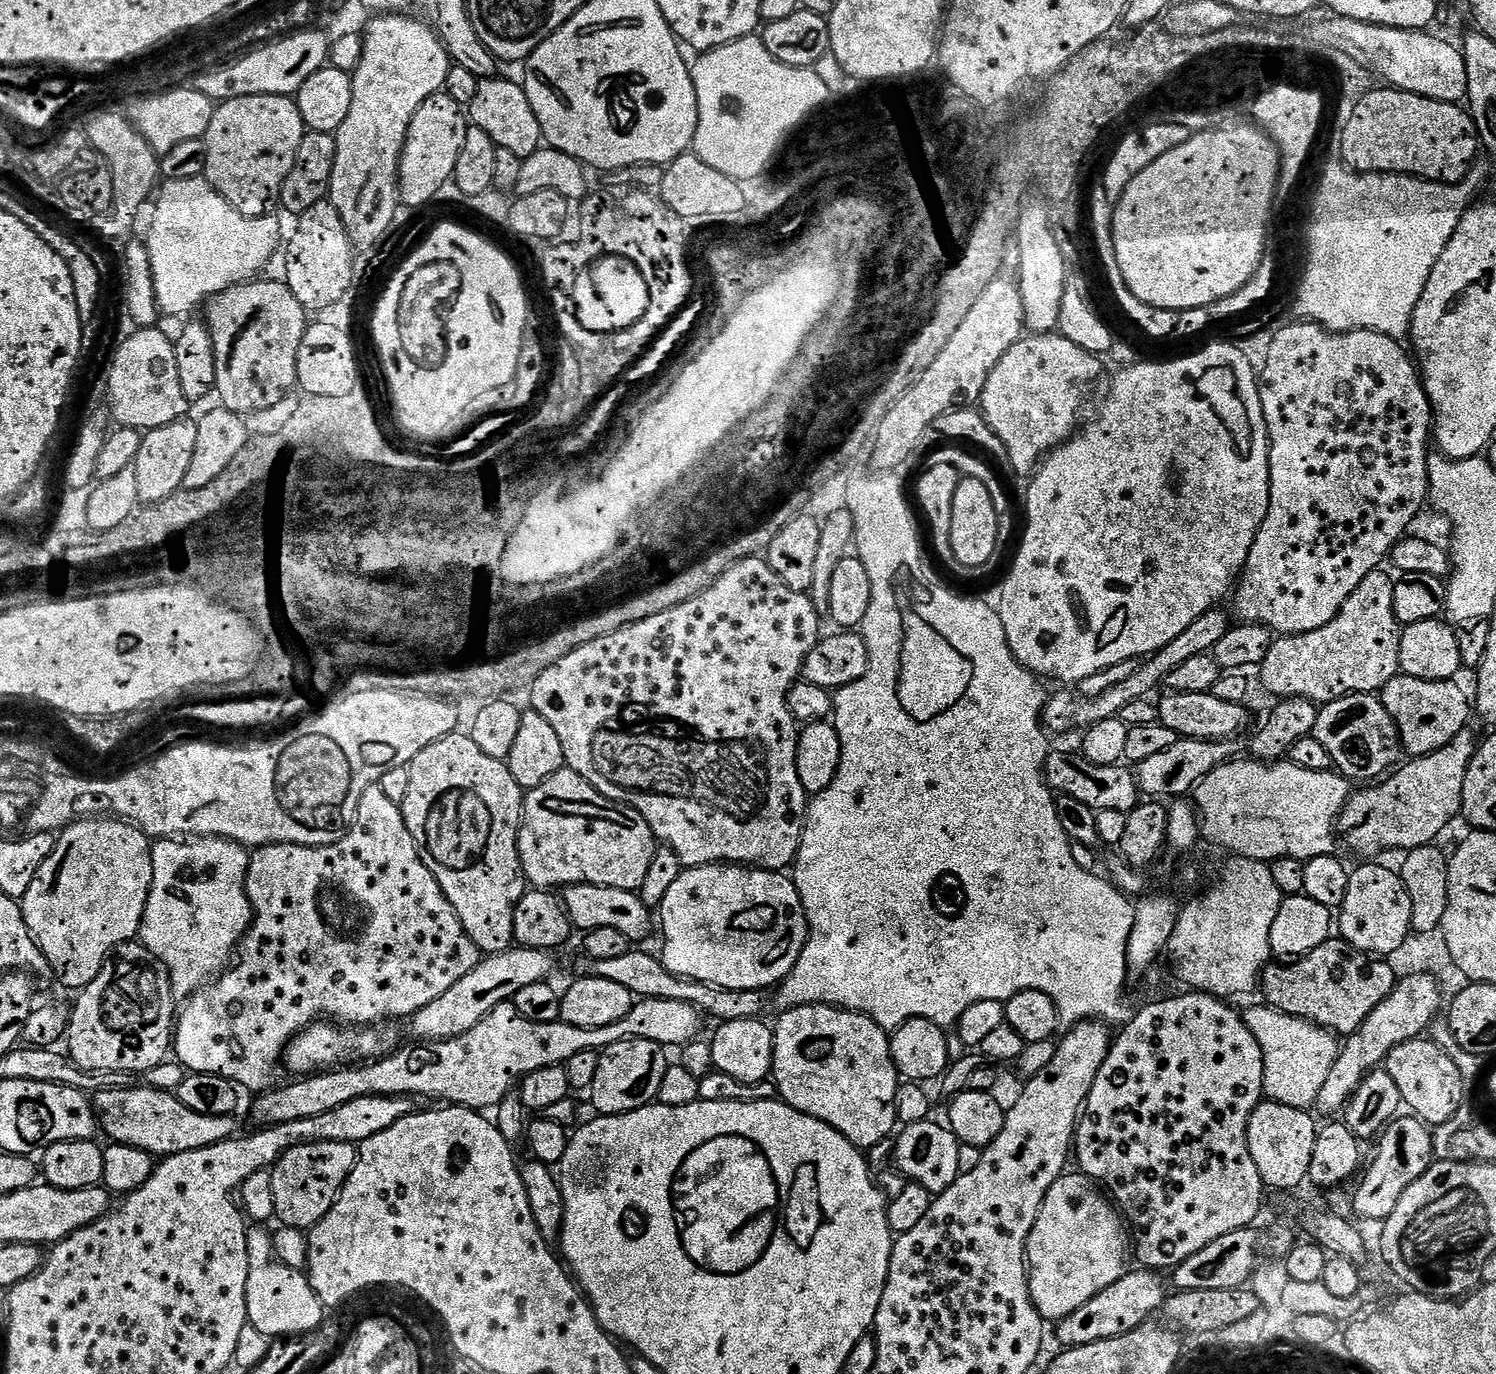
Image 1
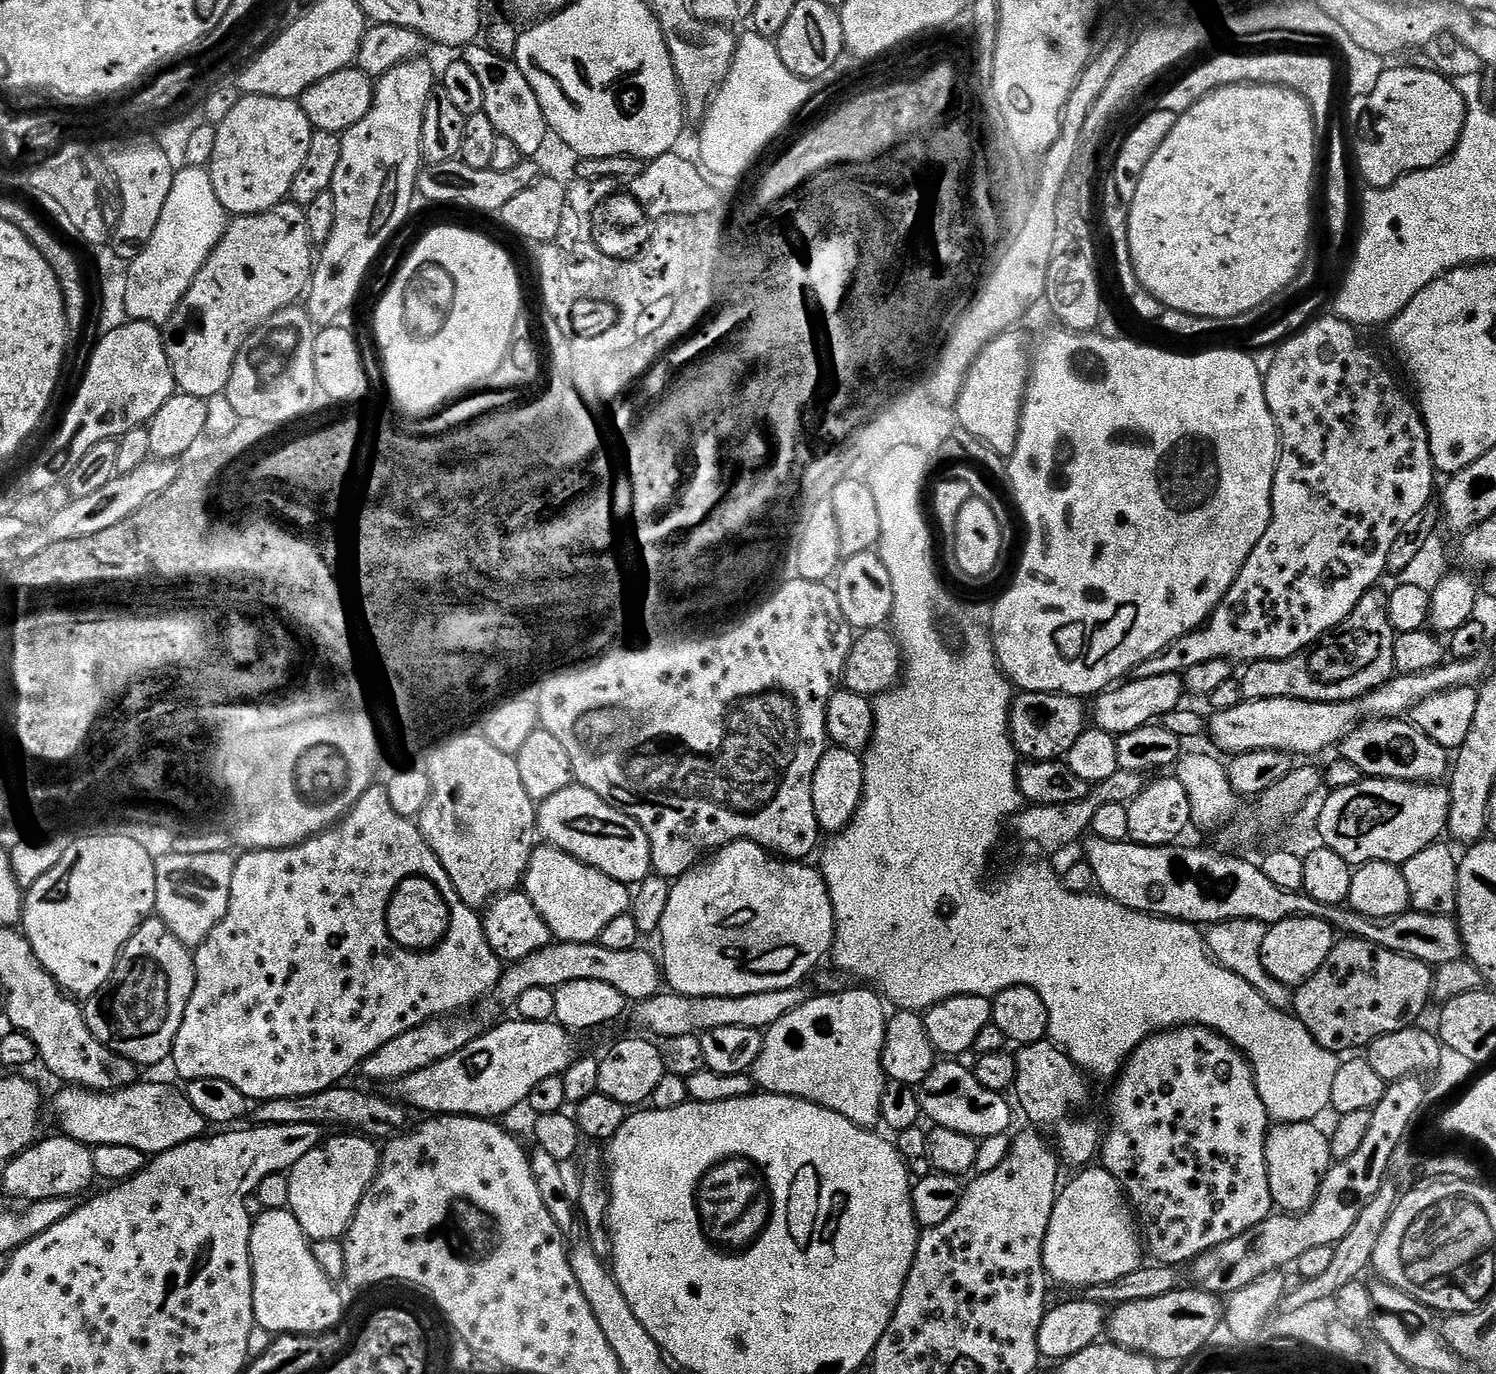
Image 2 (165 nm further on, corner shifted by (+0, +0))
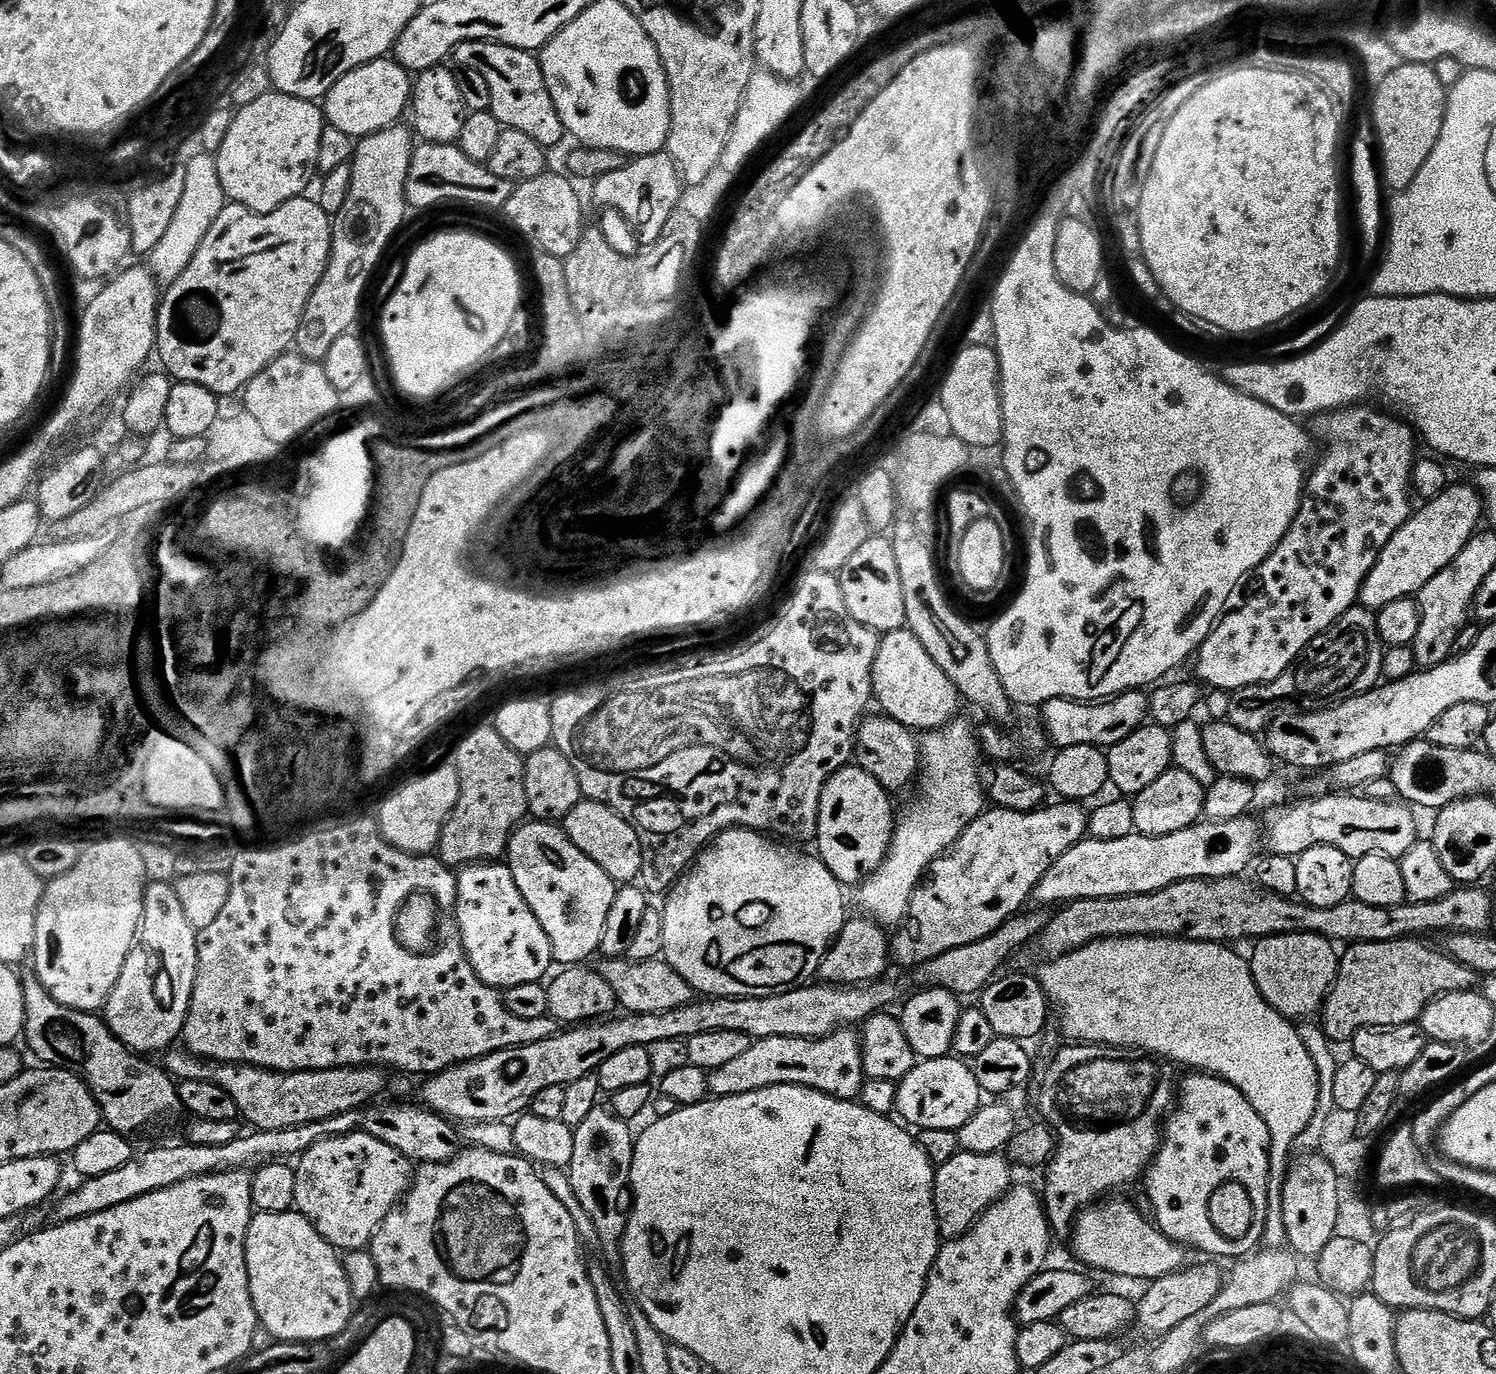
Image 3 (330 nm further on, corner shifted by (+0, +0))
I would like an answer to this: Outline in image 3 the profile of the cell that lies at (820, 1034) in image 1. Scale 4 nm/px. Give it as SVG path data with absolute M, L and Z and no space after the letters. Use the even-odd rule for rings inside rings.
M841 1030L823 1036L820 1040L807 1040L806 1038L753 1040L746 1054L741 1054L739 1058L733 1058L727 1066L718 1066L718 1070L708 1073L708 1091L713 1097L733 1096L734 1094L750 1094L750 1090L762 1090L779 1084L797 1084L803 1088L825 1092L827 1096L833 1096L839 1100L856 1100L865 1079L860 1037L855 1031Z

